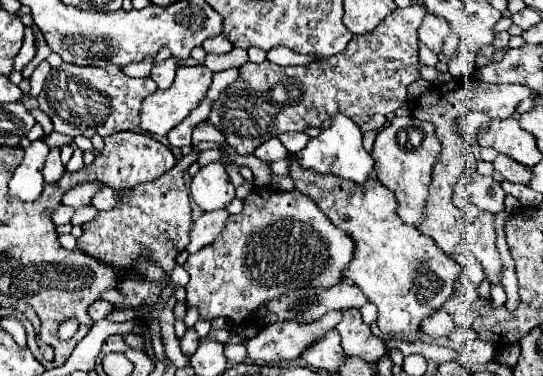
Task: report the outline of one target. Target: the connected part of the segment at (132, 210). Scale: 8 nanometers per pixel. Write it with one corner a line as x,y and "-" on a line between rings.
197,152
183,156
169,172
153,182
139,184
135,190
127,190
121,204
109,212
99,212
91,222
83,224
83,236
77,240
77,248
113,264
115,268
131,268
139,250
149,248
155,262
169,274
175,266
175,258
189,244
189,232
193,228
189,190
185,186
183,172
197,160

